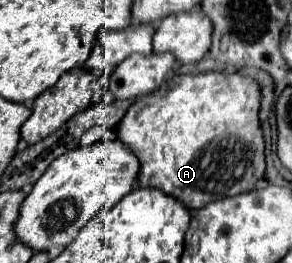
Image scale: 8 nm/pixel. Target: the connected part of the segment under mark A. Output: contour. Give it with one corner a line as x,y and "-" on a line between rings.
199,73
177,75
159,91
137,99
121,123
117,125
117,139
127,145
139,159
139,187
161,189
163,193
181,201
189,211
203,209
211,201
251,191
255,181
263,177
263,133
259,127
259,85
239,73

